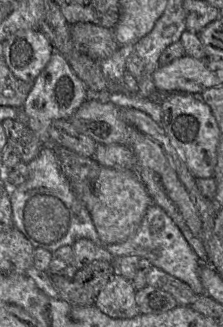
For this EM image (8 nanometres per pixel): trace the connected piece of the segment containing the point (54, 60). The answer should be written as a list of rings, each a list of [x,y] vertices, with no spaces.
[[[55,51],[44,70],[33,81],[33,87],[22,109],[29,118],[28,127],[33,130],[47,146],[53,146],[49,142],[48,133],[51,122],[58,119],[67,120],[87,99],[89,99],[89,90],[85,83],[74,73],[66,58],[61,53]]]

